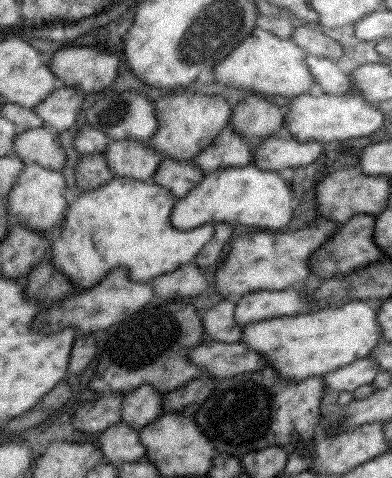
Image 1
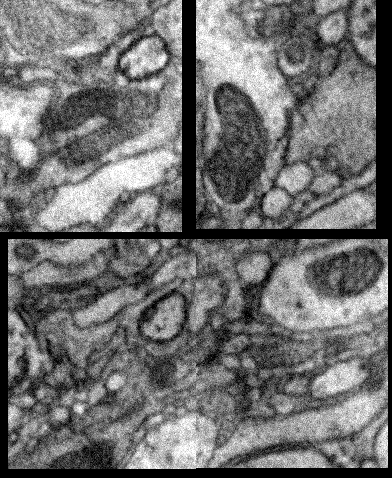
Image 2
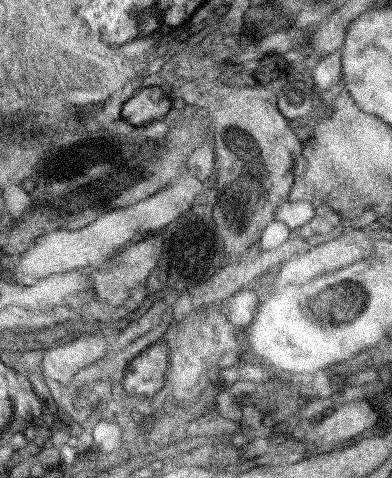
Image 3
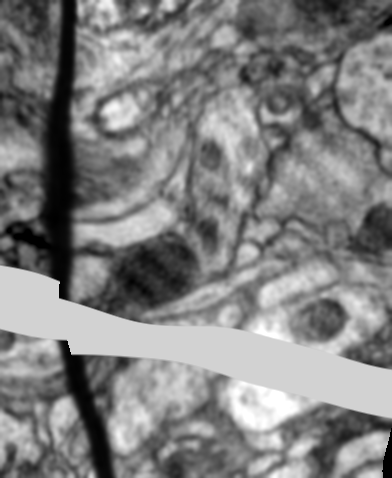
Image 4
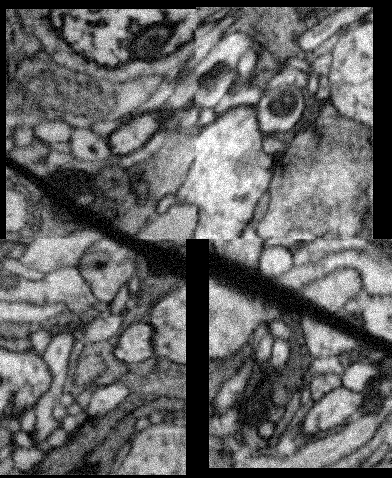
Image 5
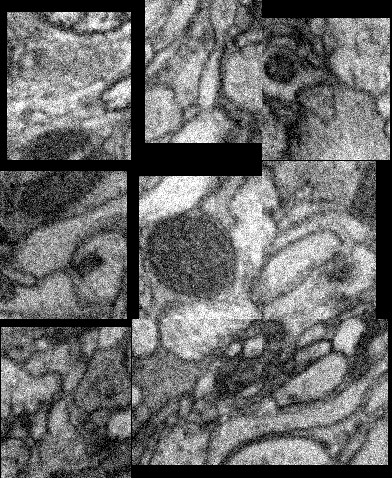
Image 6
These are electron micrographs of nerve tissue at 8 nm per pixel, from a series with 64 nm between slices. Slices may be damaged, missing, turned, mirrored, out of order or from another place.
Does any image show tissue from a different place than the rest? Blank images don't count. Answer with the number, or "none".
1

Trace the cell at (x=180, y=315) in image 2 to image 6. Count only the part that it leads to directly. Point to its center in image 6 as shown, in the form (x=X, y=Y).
(x=141, y=332)

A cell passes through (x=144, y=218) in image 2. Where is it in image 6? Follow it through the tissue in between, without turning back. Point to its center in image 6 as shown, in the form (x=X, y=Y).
(x=96, y=269)

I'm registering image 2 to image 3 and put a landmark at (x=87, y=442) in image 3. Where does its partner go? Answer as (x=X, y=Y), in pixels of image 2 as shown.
(x=99, y=395)

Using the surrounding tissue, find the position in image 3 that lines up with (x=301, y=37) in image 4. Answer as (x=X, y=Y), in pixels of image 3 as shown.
(x=304, y=32)

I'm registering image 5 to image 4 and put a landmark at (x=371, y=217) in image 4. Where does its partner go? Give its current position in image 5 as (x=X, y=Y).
(x=366, y=216)

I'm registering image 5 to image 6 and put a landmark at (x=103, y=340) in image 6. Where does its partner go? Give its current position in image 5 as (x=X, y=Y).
(x=94, y=337)

